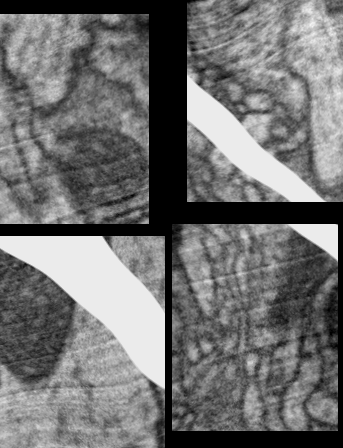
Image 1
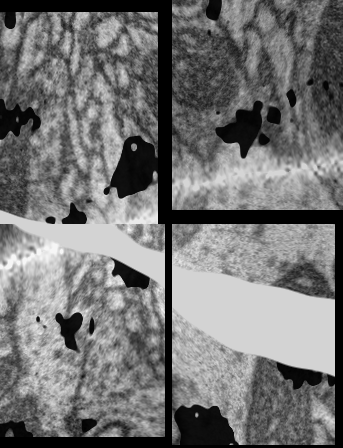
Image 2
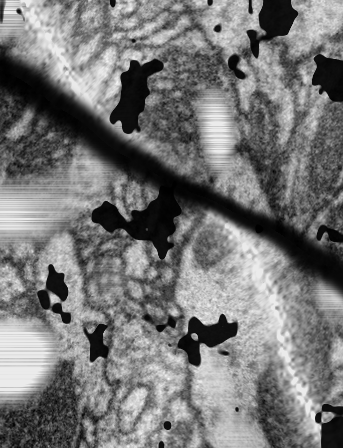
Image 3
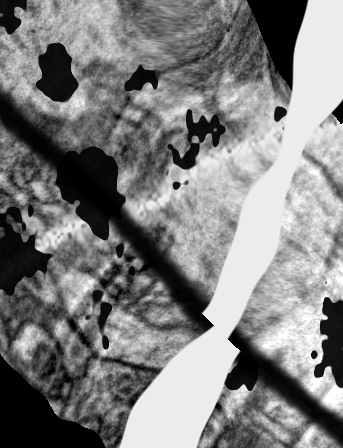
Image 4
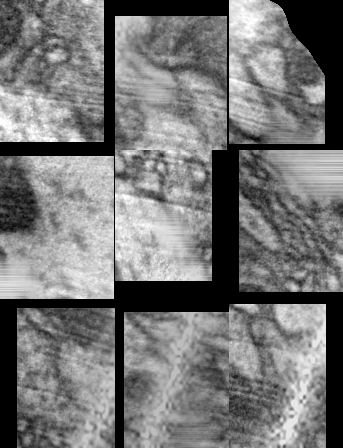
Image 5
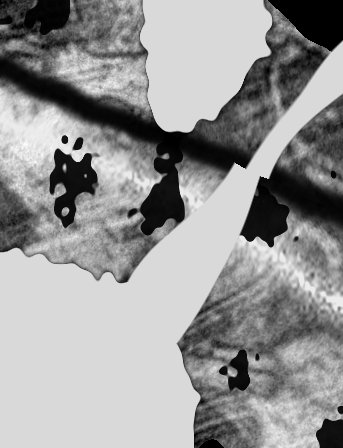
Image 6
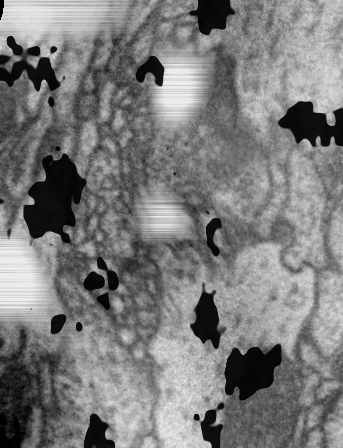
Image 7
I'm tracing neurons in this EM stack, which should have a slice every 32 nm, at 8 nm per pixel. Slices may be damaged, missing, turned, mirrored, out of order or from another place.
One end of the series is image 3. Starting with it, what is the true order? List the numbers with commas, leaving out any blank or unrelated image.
3, 2, 1, 5, 6, 4, 7

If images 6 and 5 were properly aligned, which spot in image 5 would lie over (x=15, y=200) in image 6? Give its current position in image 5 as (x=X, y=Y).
(x=25, y=188)

